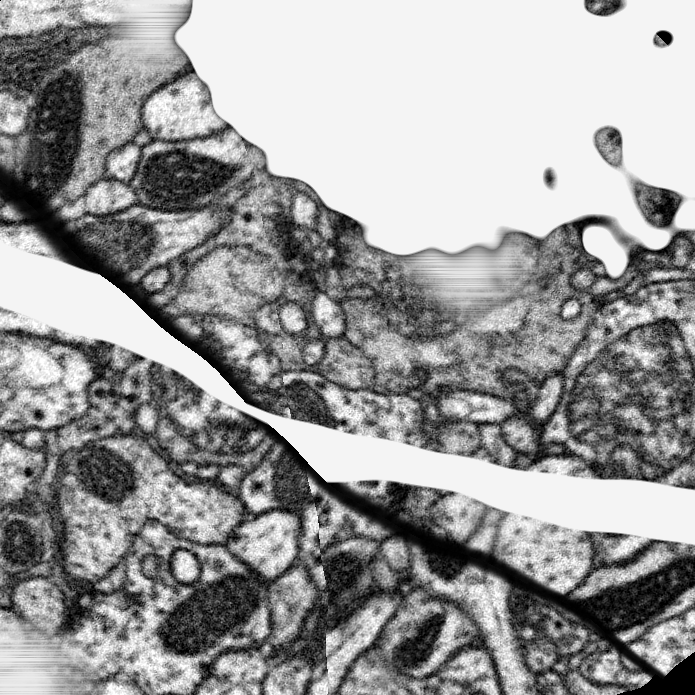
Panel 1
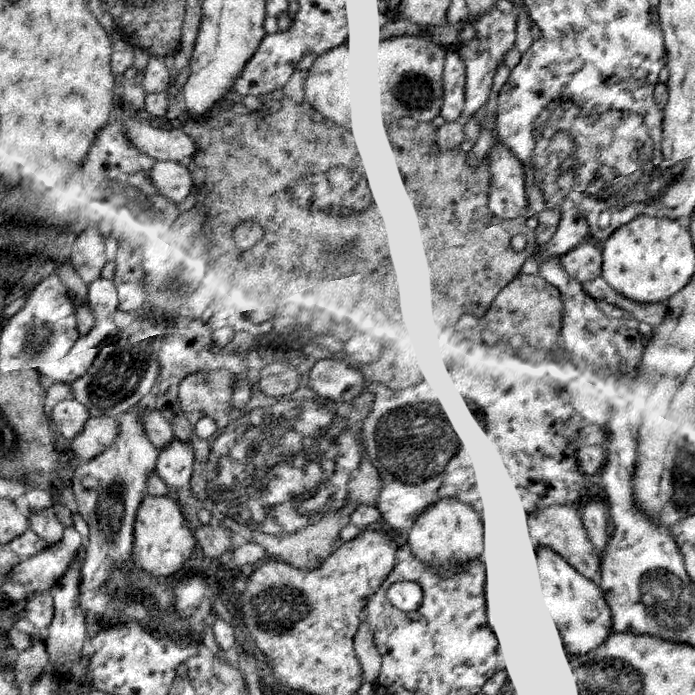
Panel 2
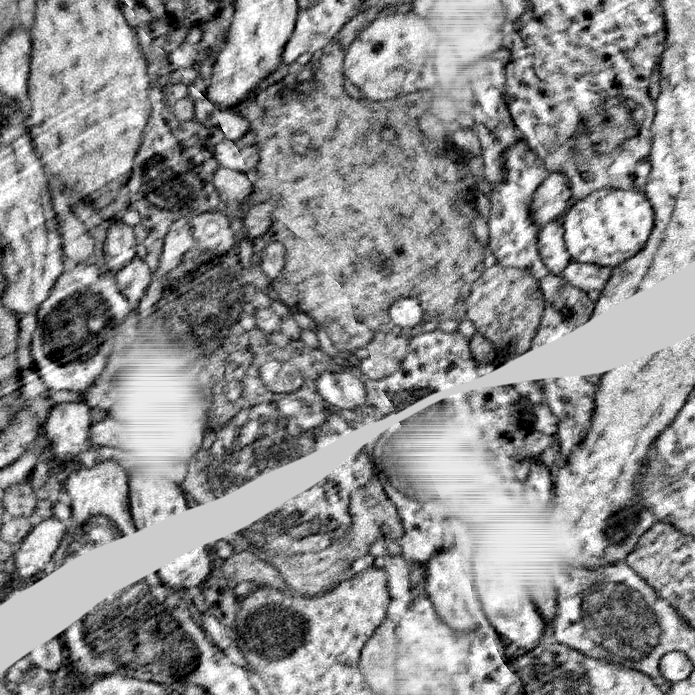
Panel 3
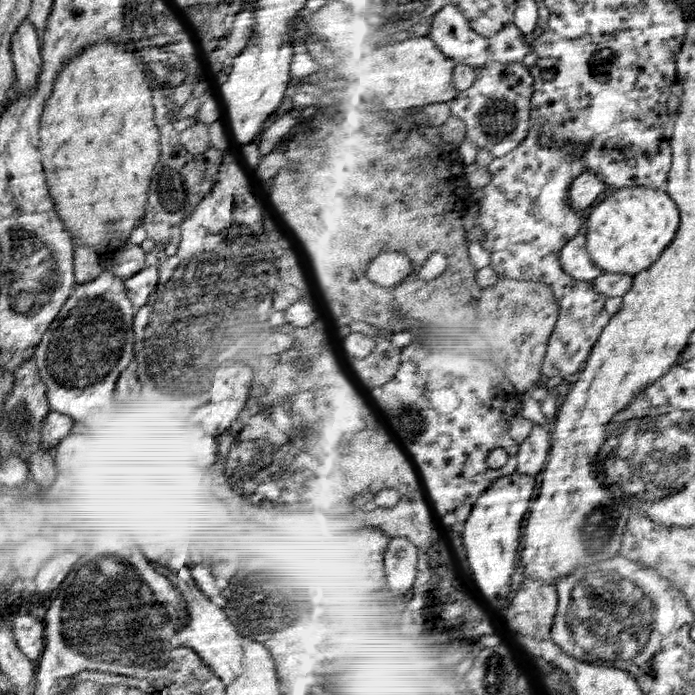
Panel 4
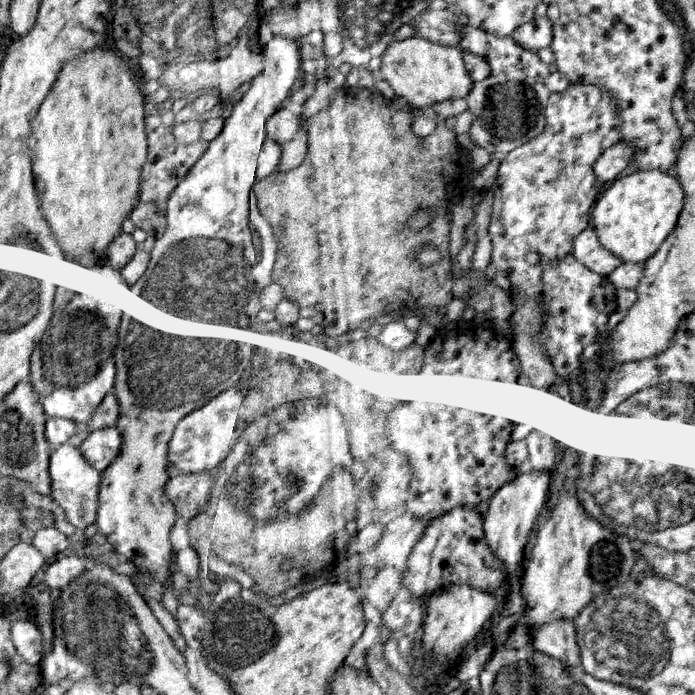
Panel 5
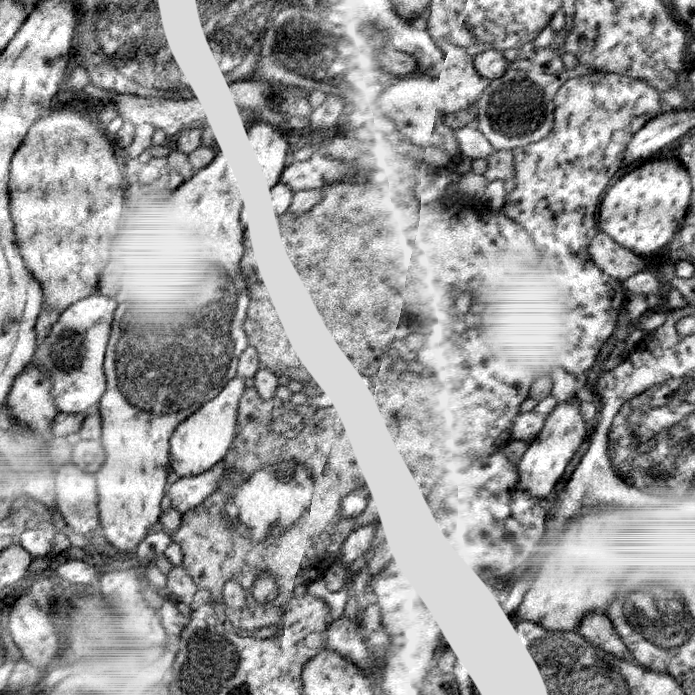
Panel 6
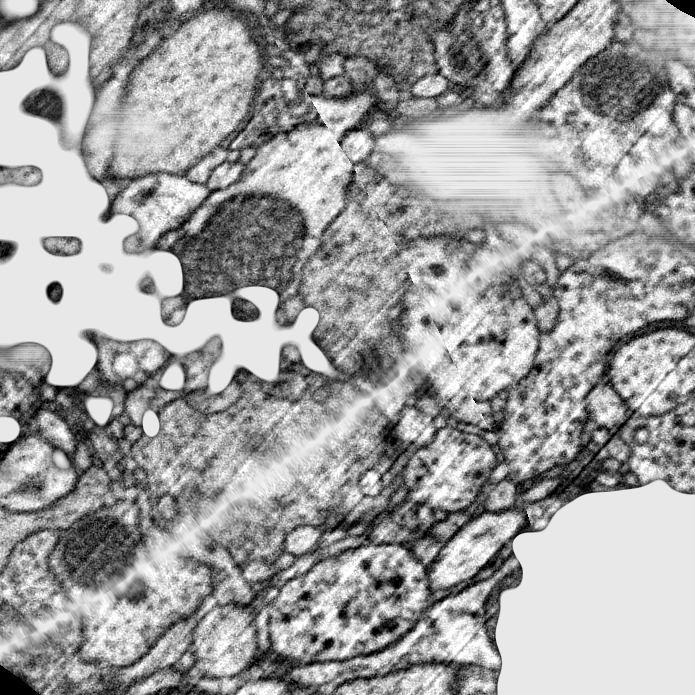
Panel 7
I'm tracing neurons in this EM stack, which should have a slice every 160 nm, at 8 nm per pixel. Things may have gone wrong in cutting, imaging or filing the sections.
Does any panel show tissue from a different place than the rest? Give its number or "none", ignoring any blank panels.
none

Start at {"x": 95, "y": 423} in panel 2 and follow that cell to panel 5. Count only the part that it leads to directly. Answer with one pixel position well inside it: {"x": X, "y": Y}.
{"x": 192, "y": 493}

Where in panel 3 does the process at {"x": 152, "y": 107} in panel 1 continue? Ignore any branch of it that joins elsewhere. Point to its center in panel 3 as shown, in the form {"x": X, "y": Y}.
{"x": 78, "y": 328}

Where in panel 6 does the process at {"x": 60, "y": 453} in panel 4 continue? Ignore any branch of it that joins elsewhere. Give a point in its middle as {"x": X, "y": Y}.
{"x": 77, "y": 497}

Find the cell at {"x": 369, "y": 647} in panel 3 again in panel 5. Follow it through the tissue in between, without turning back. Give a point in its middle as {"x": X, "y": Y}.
{"x": 383, "y": 590}

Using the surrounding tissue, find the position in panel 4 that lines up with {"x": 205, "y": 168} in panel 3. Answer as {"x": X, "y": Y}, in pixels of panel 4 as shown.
{"x": 215, "y": 183}

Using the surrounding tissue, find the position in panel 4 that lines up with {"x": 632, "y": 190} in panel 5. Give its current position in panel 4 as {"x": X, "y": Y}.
{"x": 625, "y": 197}

